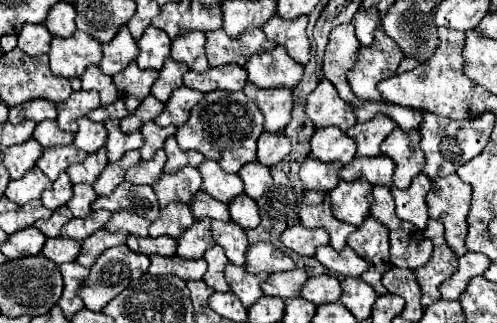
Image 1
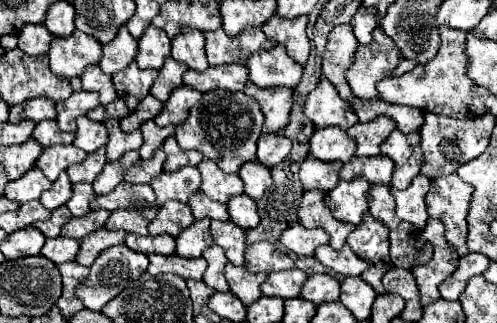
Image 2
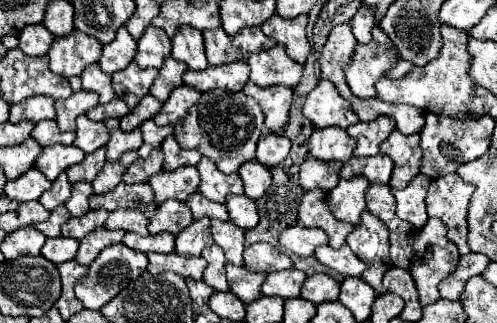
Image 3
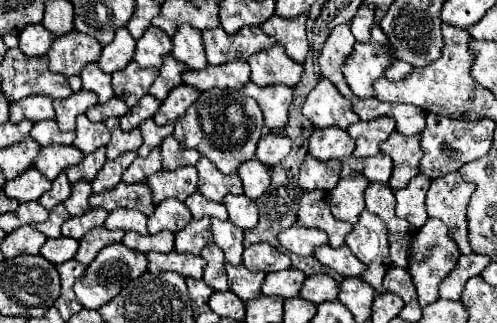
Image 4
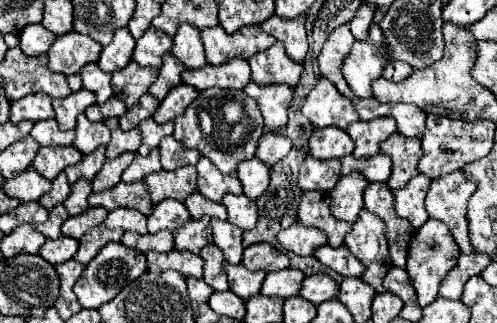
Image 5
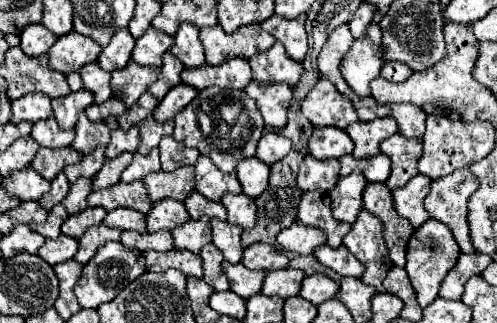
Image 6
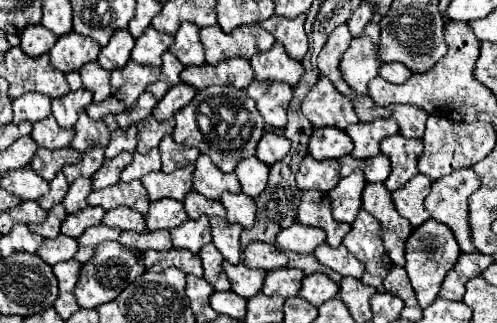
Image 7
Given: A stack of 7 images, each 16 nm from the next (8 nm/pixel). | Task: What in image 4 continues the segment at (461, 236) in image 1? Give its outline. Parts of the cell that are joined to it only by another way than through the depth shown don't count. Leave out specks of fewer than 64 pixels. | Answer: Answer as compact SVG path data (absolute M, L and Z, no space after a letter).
M460 172L446 174L444 178L436 178L430 184L428 196L426 196L426 212L430 218L442 220L452 240L458 244L462 254L470 254L470 242L468 242L468 224L466 224L466 206L476 186L472 182L466 182Z

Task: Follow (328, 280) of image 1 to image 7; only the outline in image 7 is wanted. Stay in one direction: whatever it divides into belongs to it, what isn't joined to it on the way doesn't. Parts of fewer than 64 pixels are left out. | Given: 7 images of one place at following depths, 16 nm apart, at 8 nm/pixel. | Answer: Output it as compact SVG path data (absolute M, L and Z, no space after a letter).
M308 274L302 280L302 290L300 296L306 298L312 306L320 306L332 298L338 296L338 284L332 282L326 274Z

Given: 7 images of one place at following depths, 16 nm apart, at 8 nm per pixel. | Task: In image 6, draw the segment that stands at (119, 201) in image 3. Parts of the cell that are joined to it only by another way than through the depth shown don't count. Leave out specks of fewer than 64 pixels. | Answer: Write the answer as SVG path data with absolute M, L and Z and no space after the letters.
M140 180L130 182L130 184L118 182L112 188L96 190L88 196L88 204L102 206L106 210L126 206L126 208L134 208L142 214L148 214L148 210L150 210L150 198L148 198L148 192Z

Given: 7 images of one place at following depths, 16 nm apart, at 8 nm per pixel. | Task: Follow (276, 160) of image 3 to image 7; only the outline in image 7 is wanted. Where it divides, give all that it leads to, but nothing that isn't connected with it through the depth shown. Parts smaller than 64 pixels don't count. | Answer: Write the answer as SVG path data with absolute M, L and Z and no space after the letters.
M264 134L258 142L258 148L256 148L256 158L262 160L264 164L272 166L274 162L282 160L286 154L290 152L290 140L284 138L284 136L278 136L278 134Z

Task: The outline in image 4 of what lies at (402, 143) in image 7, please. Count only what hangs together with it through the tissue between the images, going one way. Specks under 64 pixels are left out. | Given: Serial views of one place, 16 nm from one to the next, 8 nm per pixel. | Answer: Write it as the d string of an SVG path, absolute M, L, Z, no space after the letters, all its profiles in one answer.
M394 132L388 140L384 140L380 144L380 152L388 154L392 158L392 176L388 180L388 186L392 190L396 188L404 188L420 170L420 156L422 156L422 148L420 148L420 138L412 138L412 136L404 136L400 132Z

